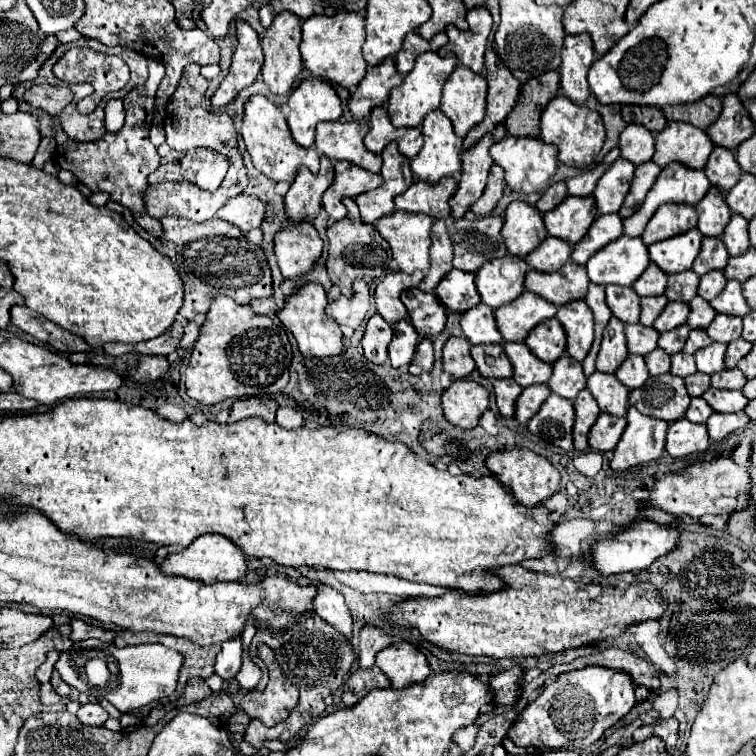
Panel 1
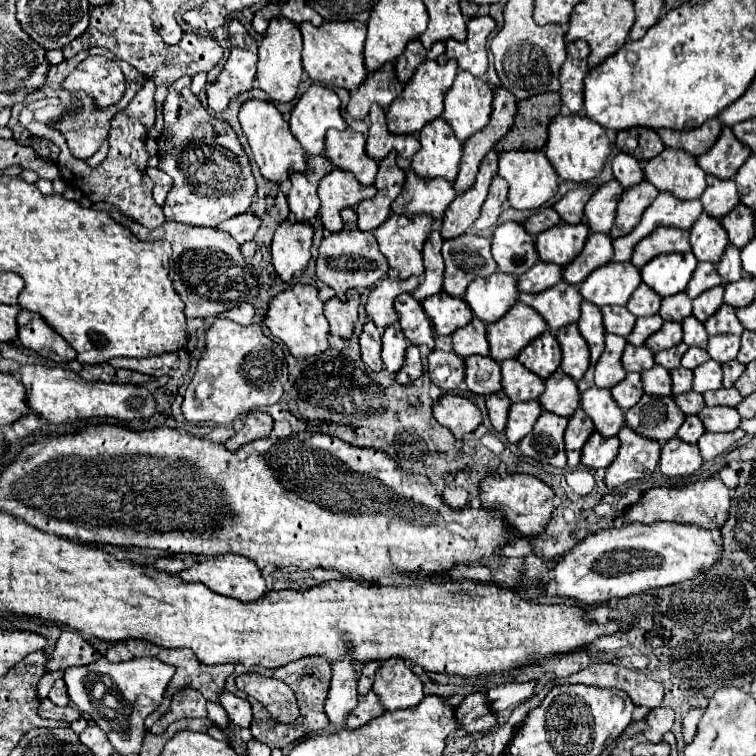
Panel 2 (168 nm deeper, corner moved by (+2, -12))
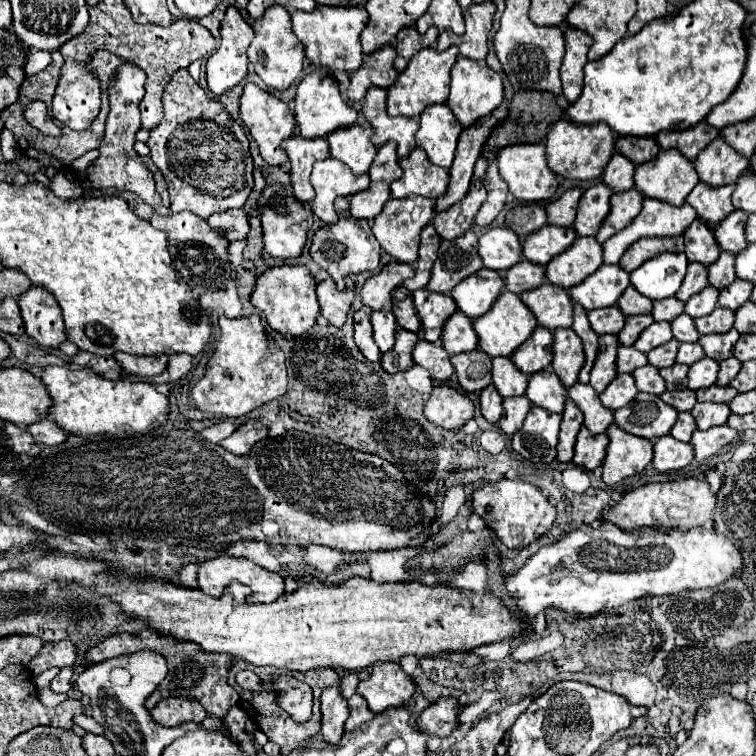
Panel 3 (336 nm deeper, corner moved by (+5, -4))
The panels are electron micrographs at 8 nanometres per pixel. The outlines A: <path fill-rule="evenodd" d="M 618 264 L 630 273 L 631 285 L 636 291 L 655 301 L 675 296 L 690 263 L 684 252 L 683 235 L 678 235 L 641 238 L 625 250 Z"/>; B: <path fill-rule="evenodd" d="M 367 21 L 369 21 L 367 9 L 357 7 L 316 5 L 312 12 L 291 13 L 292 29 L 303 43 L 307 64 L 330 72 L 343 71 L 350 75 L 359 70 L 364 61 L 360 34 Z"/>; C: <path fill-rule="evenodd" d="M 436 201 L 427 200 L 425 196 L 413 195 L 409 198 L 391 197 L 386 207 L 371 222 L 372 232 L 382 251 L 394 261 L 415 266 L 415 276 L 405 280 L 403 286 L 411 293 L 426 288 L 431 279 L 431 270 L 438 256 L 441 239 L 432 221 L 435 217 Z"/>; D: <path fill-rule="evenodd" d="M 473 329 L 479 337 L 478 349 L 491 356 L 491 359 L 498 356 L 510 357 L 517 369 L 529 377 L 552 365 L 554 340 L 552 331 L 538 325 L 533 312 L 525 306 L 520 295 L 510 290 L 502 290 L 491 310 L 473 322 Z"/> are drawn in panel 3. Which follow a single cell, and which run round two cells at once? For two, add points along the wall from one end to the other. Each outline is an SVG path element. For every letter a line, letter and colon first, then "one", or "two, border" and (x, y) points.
A: two, border (683, 251), (662, 251), (643, 261), (629, 272)
B: one
C: two, border (431, 223), (427, 223), (419, 232), (419, 245), (415, 265)
D: two, border (538, 325), (524, 340), (510, 356)

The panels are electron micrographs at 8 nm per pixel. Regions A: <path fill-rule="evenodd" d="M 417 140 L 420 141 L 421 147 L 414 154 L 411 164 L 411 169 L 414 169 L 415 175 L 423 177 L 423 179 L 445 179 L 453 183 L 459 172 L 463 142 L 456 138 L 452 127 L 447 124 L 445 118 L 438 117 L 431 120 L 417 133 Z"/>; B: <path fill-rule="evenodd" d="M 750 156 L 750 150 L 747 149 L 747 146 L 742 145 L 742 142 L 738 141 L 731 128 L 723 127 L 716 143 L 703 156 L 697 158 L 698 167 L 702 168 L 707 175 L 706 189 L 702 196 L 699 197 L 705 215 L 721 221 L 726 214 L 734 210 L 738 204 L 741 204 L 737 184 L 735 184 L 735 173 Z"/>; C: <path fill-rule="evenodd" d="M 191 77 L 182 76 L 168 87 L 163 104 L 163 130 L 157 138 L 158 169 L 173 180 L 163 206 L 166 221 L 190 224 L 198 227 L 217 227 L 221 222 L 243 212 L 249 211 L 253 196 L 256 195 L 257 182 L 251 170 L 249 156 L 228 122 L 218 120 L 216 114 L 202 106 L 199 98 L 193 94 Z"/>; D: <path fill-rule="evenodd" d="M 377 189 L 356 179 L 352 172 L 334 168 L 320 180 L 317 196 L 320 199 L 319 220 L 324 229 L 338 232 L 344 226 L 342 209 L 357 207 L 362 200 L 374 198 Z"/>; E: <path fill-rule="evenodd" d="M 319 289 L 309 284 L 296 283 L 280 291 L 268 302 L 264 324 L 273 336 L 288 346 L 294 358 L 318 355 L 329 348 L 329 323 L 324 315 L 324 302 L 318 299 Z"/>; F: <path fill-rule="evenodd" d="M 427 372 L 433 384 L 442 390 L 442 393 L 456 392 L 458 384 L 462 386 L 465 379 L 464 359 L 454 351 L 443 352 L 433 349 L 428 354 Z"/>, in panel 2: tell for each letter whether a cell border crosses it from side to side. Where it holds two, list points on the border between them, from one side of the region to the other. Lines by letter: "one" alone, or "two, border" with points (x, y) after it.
A: one
B: two, border (707, 175), (711, 174), (721, 179), (734, 180)
C: one
D: one
E: one
F: one

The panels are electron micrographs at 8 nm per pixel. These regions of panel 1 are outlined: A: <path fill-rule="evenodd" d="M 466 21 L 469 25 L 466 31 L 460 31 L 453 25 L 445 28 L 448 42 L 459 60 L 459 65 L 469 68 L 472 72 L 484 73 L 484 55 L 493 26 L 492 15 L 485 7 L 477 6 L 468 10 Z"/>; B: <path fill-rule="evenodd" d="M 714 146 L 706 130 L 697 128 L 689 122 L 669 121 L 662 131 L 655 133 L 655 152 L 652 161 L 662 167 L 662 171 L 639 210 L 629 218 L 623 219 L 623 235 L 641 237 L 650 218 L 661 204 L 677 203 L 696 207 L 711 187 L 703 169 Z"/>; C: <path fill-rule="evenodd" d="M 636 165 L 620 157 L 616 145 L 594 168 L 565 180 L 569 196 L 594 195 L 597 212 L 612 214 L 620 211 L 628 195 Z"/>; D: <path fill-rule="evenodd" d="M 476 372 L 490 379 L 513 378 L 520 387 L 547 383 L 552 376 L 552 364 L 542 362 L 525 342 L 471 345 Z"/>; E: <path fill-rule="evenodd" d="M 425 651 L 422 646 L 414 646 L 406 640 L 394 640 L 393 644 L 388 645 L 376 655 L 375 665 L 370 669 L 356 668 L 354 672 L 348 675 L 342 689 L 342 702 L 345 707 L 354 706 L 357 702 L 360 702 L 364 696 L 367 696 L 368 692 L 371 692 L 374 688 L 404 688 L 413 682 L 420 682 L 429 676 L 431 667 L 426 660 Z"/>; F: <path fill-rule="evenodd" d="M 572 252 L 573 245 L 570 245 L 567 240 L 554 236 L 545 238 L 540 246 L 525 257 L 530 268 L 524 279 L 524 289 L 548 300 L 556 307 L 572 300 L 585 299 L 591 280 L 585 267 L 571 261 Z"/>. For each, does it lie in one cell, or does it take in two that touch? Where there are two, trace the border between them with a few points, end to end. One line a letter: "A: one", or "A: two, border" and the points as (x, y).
A: one
B: two, border (662, 167), (671, 161), (680, 161), (689, 167), (702, 169)
C: two, border (619, 157), (603, 172), (595, 184), (593, 194)
D: two, border (503, 345), (503, 352), (509, 360), (513, 377)
E: two, border (375, 665), (389, 679), (391, 686)
F: two, border (570, 261), (566, 261), (556, 271), (539, 271), (535, 268), (530, 268)

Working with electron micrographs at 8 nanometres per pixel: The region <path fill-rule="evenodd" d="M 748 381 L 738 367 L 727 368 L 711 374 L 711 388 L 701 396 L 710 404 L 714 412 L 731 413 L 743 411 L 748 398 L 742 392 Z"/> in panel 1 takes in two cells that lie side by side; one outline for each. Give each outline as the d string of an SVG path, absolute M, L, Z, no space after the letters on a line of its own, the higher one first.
M738 367L727 368L711 374L711 387L716 389L741 390L748 381Z
M708 388L701 396L710 404L714 412L731 413L743 411L748 405L748 398L741 390Z

